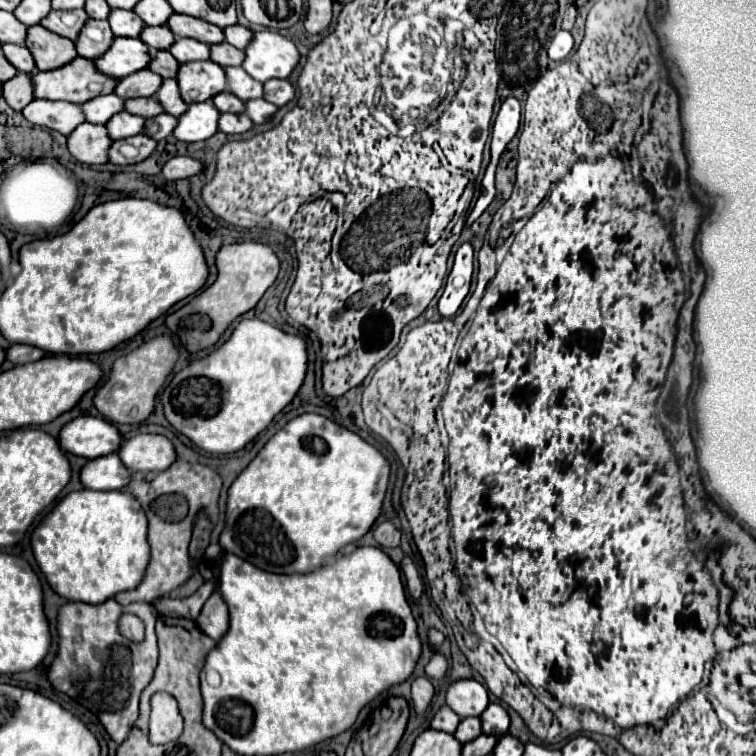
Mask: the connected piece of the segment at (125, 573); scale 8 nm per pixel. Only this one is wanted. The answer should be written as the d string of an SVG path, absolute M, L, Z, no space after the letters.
M76 491L56 503L32 533L32 549L52 589L84 603L102 603L142 583L150 561L146 513L124 491Z

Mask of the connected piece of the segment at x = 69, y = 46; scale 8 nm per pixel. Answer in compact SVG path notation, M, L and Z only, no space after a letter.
M34 25L28 29L26 47L30 47L40 71L54 71L70 63L70 59L78 57L78 51L74 51L74 41L58 37L42 25Z

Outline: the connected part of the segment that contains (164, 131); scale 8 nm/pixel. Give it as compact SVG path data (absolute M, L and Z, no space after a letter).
M156 115L152 119L146 119L146 135L160 141L160 139L166 139L172 135L172 131L176 129L178 125L178 119L172 117L172 115Z

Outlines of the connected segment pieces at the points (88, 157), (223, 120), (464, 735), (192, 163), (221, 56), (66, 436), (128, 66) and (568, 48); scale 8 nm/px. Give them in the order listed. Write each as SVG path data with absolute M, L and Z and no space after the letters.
M82 123L82 125L78 125L78 129L68 137L68 149L70 149L70 153L80 163L86 163L86 165L104 165L104 163L108 163L110 143L114 143L114 141L110 139L110 135L106 135L106 127L104 125L94 125L94 123Z
M222 113L220 115L220 131L228 135L242 135L254 129L254 123L248 115L236 115L236 113Z
M470 717L470 719L462 719L462 723L458 725L454 737L460 741L460 743L468 743L470 739L476 739L478 735L482 733L482 721L478 717Z
M172 157L164 167L162 167L162 175L166 179L188 179L194 177L198 173L204 171L204 165L198 159L192 157Z
M220 43L220 45L212 45L212 61L228 67L228 65L242 65L242 59L246 57L242 49L230 47L230 43Z
M78 417L62 429L58 441L64 451L96 459L116 453L124 439L122 433L106 419Z
M116 37L112 47L100 57L94 59L96 67L112 77L126 77L150 65L150 47L142 43L142 39Z
M560 31L552 43L548 45L548 57L554 61L562 61L566 59L574 49L574 37L570 31Z

